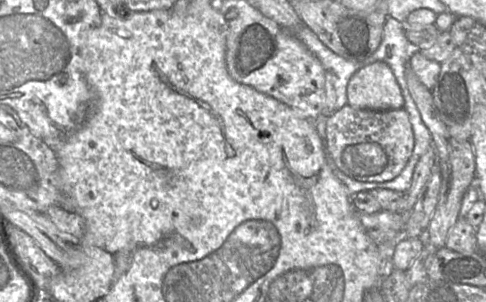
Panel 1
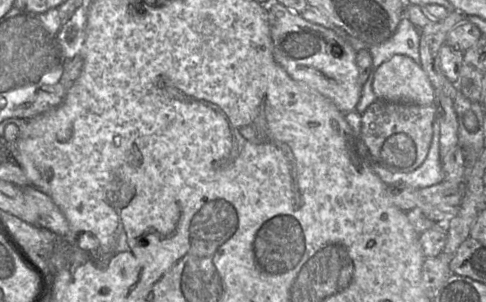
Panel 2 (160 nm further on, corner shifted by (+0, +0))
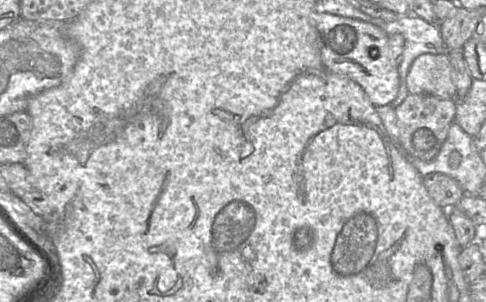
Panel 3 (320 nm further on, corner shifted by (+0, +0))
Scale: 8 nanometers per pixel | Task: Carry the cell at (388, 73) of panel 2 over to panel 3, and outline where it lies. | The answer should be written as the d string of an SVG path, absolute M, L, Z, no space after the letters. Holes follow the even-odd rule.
M448 53L422 54L415 58L405 76L404 85L408 94L454 99L456 87L451 77Z

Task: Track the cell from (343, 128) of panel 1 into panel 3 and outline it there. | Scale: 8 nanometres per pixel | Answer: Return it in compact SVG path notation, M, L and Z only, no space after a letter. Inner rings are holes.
M409 94L395 107L399 130L397 144L410 161L432 160L447 138L457 111L455 99L440 99L429 94Z

